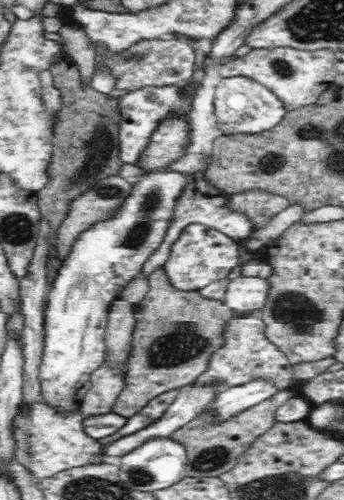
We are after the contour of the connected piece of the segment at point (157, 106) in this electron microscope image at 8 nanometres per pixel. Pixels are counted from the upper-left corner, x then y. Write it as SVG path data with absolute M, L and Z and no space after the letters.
M179 84L168 86L144 86L143 89L130 91L120 97L119 106L121 123L118 134L118 148L120 158L125 164L135 165L140 153L148 146L153 131L157 129L161 120L168 119L173 115L185 115L193 109L193 98L181 96Z

